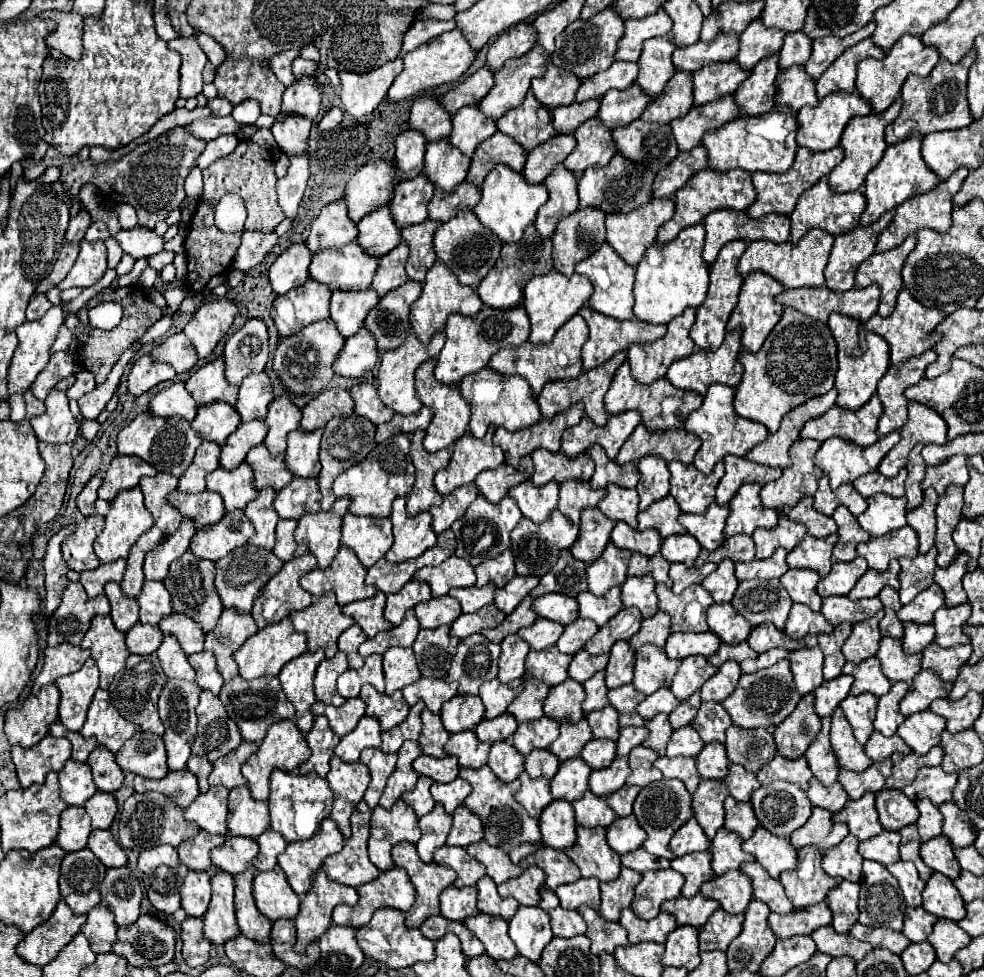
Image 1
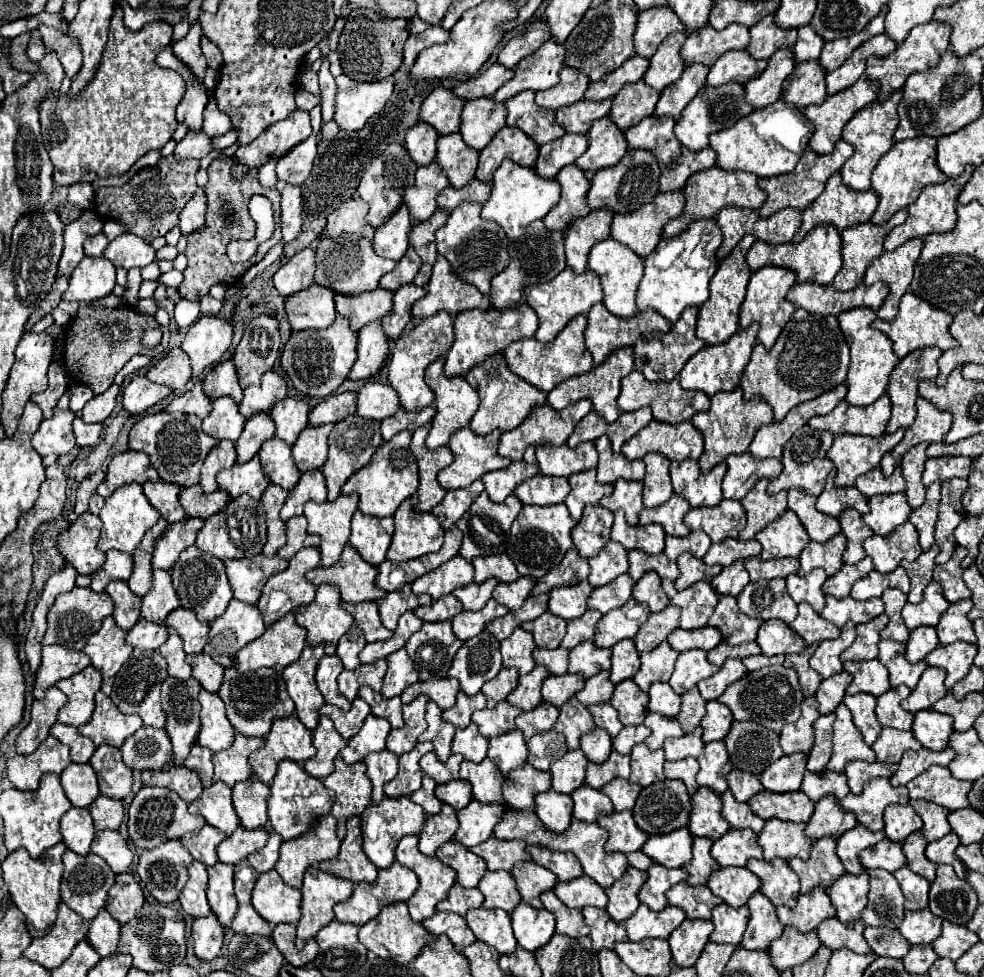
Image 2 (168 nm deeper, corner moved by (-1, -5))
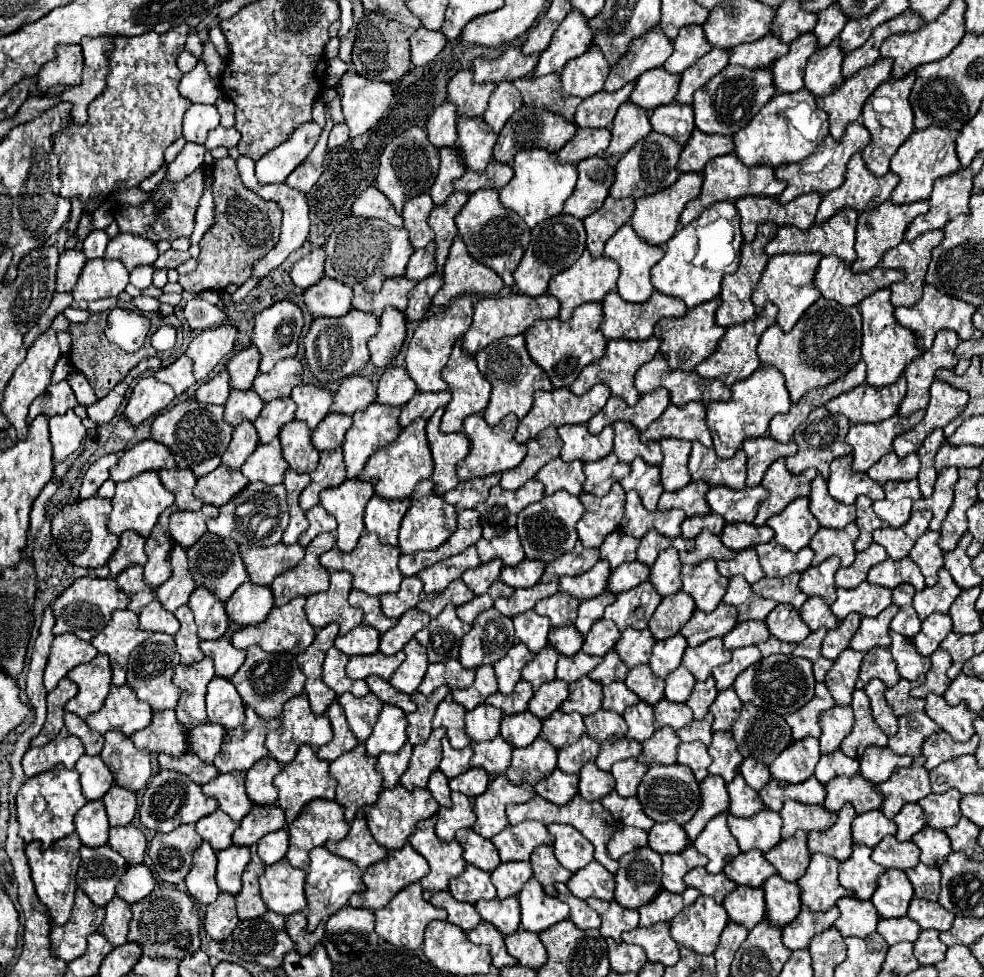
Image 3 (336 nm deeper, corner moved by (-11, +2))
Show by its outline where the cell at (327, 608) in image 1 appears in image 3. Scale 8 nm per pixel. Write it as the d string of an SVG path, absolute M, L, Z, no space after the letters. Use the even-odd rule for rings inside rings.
M333 572L329 590L321 594L307 596L305 612L309 624L313 628L325 628L327 624L339 624L339 634L347 634L351 628L359 626L363 620L361 608L353 608L347 602L351 592L351 574L349 572Z

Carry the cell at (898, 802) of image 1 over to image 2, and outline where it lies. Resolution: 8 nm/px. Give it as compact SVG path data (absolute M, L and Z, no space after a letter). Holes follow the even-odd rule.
M891 805L885 811L885 835L889 841L901 843L913 831L921 829L921 817L911 805Z

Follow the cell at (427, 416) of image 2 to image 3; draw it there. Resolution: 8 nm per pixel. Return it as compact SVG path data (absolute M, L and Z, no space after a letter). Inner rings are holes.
M417 392L417 396L413 396L413 400L409 400L409 404L405 404L405 408L401 408L401 416L399 416L399 424L401 428L405 428L407 424L411 424L415 418L425 418L429 420L433 416L433 412L437 408L445 408L451 400L451 392Z

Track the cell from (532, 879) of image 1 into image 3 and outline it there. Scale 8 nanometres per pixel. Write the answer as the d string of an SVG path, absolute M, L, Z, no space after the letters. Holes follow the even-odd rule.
M537 846L531 854L531 868L533 868L533 878L539 880L539 884L543 886L547 896L557 896L555 884L557 882L567 882L573 874L563 868L555 854L553 854L553 846Z

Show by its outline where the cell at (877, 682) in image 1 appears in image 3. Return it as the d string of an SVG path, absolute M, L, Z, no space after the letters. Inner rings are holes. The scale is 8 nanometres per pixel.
M873 648L865 654L861 672L859 672L859 680L857 680L857 688L863 688L873 678L879 678L887 688L895 686L897 680L901 678L893 664L889 648Z

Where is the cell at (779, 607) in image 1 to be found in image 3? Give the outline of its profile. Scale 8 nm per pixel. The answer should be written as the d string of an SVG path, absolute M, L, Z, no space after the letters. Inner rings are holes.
M793 572L793 574L785 576L785 578L761 578L751 588L753 588L753 592L757 596L771 598L771 600L775 600L779 604L789 604L795 610L799 610L805 604L807 596L799 590L797 582L799 582L799 574Z

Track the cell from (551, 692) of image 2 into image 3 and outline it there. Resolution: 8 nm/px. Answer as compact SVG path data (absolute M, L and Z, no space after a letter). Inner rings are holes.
M577 652L573 658L559 656L557 662L557 678L571 684L579 680L581 676L587 676L597 664L601 664L603 658L599 656L585 656L585 652Z

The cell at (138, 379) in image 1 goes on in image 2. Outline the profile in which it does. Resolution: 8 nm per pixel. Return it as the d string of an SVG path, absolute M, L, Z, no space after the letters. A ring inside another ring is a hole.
M137 375L123 389L123 409L129 415L139 415L165 399L169 393L169 387L159 387L157 383L151 383L145 375Z

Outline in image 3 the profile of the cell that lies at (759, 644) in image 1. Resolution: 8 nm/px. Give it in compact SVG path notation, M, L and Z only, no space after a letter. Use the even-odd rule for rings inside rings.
M779 604L775 610L771 610L765 624L767 624L771 636L775 636L781 642L797 644L811 634L807 624L801 620L799 612L785 604Z

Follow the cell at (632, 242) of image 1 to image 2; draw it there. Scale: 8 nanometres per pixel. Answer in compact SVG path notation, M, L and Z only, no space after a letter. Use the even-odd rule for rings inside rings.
M683 191L657 193L651 203L645 203L637 211L615 215L613 217L613 225L611 225L611 237L617 239L617 241L621 241L623 245L627 245L629 249L633 249L637 255L641 255L645 259L657 247L657 243L661 241L663 225L667 221L679 217L683 213L683 207L685 207L685 195L683 195Z

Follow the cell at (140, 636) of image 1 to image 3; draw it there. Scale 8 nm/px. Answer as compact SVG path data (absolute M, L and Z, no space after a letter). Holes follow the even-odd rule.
M153 600L149 606L145 606L139 614L139 628L149 632L163 632L163 634L177 634L179 622L177 618L163 610L157 600Z

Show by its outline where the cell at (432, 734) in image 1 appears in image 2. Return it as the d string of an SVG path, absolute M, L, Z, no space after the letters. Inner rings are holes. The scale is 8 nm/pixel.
M427 703L427 731L419 737L419 741L431 741L435 745L435 753L439 761L447 761L451 755L451 741L455 735L455 727L441 719L441 709L437 703Z

